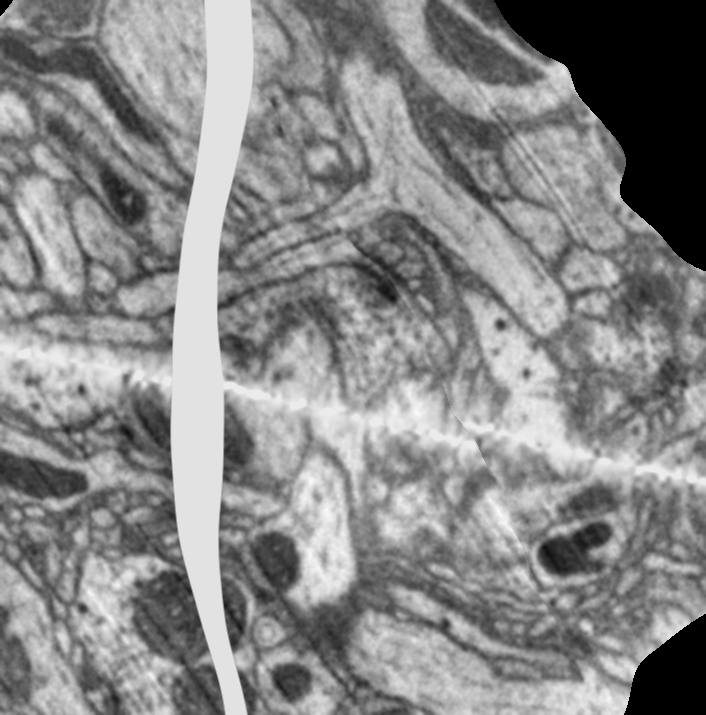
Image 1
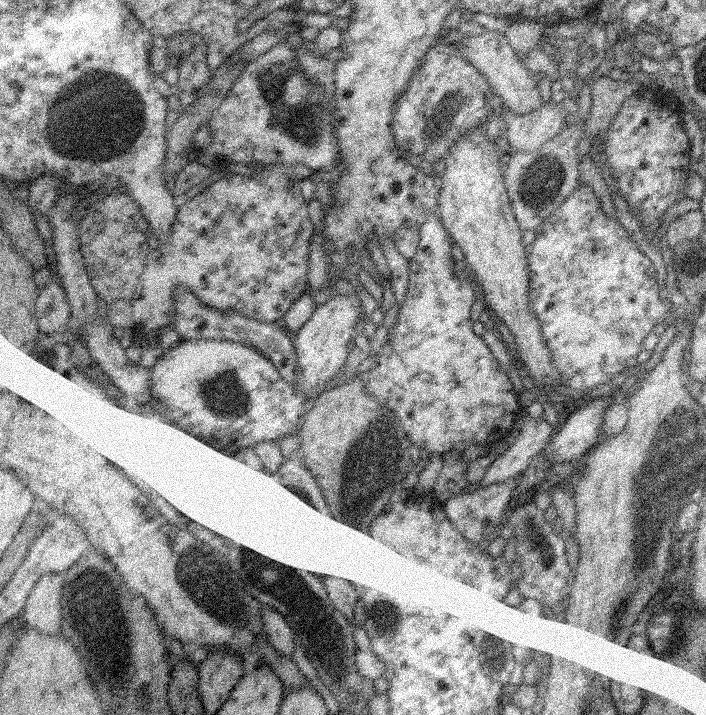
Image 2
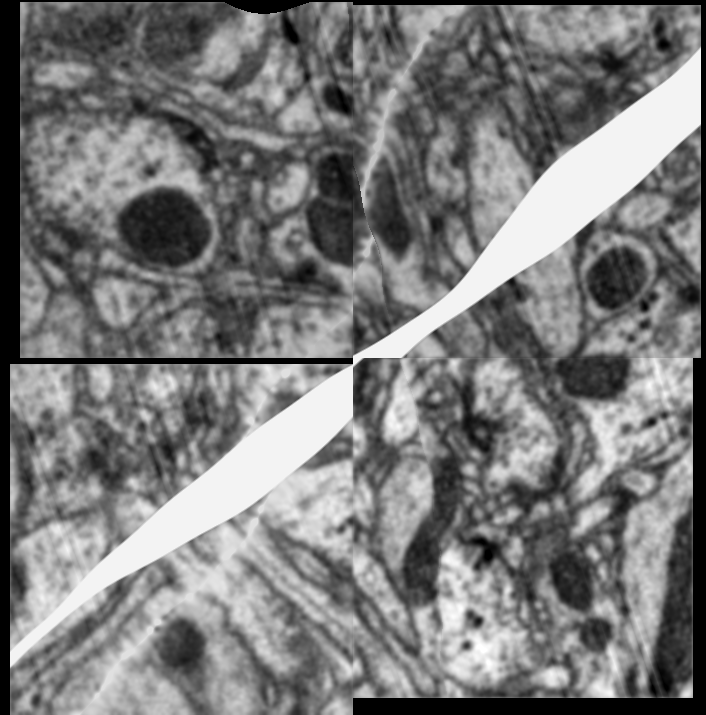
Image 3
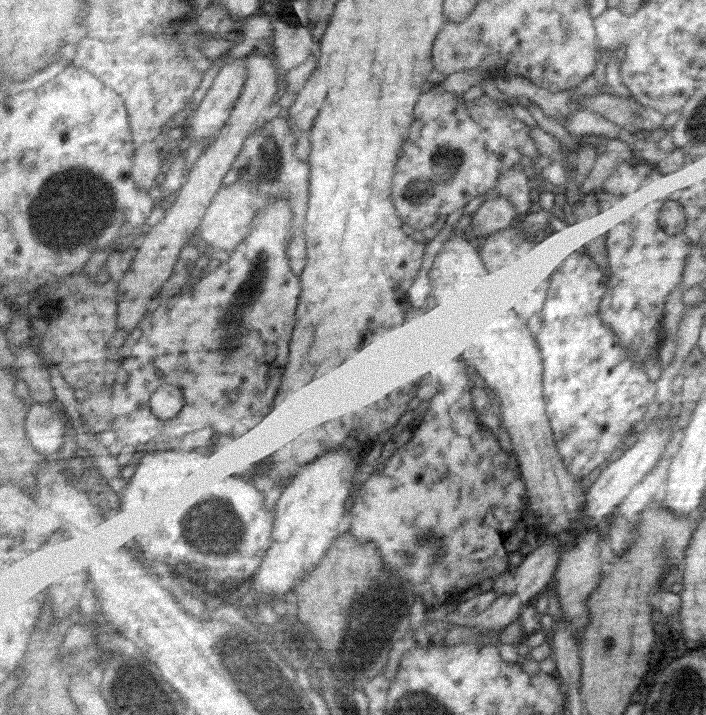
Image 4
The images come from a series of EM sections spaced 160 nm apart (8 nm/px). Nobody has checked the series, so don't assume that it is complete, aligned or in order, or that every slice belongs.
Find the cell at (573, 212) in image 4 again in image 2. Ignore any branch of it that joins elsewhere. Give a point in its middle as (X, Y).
(608, 97)

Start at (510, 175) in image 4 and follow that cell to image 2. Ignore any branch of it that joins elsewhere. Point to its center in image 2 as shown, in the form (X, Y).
(491, 52)

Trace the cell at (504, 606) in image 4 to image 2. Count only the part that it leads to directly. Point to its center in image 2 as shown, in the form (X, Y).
(535, 435)

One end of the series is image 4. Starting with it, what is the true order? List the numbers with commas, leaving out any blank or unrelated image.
4, 2, 3, 1

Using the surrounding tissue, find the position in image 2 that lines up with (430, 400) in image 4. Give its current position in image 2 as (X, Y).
(416, 277)

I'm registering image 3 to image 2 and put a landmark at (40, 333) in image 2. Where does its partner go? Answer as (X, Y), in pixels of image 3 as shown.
(82, 430)

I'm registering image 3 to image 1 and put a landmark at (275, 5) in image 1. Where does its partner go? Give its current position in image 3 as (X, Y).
(76, 695)

